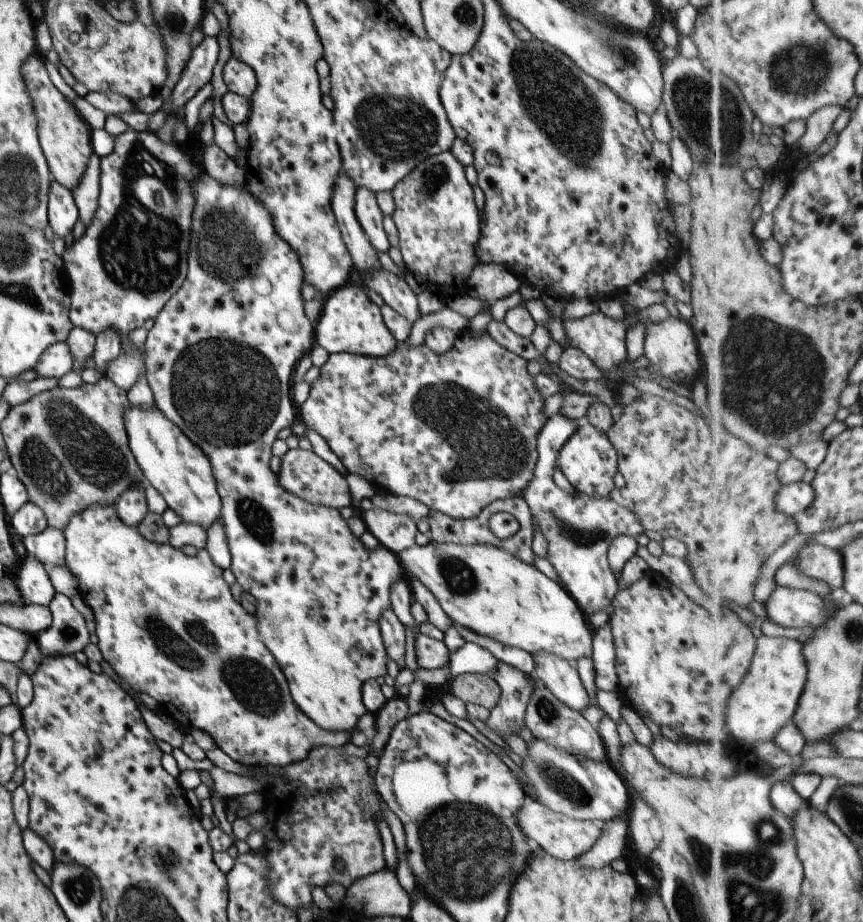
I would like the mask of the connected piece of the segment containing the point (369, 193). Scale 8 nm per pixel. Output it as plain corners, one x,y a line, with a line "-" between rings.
357,187
354,212
370,244
377,251
387,252
390,248
389,240
383,227
384,216
378,206
376,193
366,187

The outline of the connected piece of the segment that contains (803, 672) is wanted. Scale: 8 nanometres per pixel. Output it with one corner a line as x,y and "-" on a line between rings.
759,634
759,644
750,672
731,696
727,723
731,727
732,737
736,745
749,745
762,740
775,740
779,730
792,722
799,710
800,699
809,679
808,660
803,653
805,644
797,639
787,637
770,637

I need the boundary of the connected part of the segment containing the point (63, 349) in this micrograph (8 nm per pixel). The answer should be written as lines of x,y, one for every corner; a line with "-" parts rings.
66,342
54,343
40,355
39,361
34,366
30,376
34,379
58,380
71,371
72,365
73,356
70,354
68,344

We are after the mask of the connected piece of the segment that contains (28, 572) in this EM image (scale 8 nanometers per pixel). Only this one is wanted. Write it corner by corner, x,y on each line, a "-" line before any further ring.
25,556
21,559
18,573
14,578
24,605
48,606
57,593
50,578
48,578
45,565
36,557

